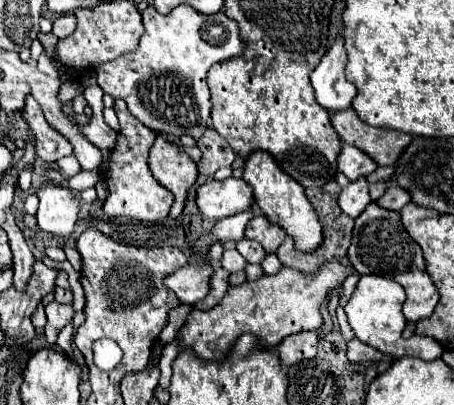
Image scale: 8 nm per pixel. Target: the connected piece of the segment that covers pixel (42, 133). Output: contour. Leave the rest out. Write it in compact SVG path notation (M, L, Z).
M33 97L25 99L25 109L27 109L27 123L35 133L35 155L37 155L37 159L47 161L47 163L55 163L61 157L73 153L69 141L45 121L43 111Z

